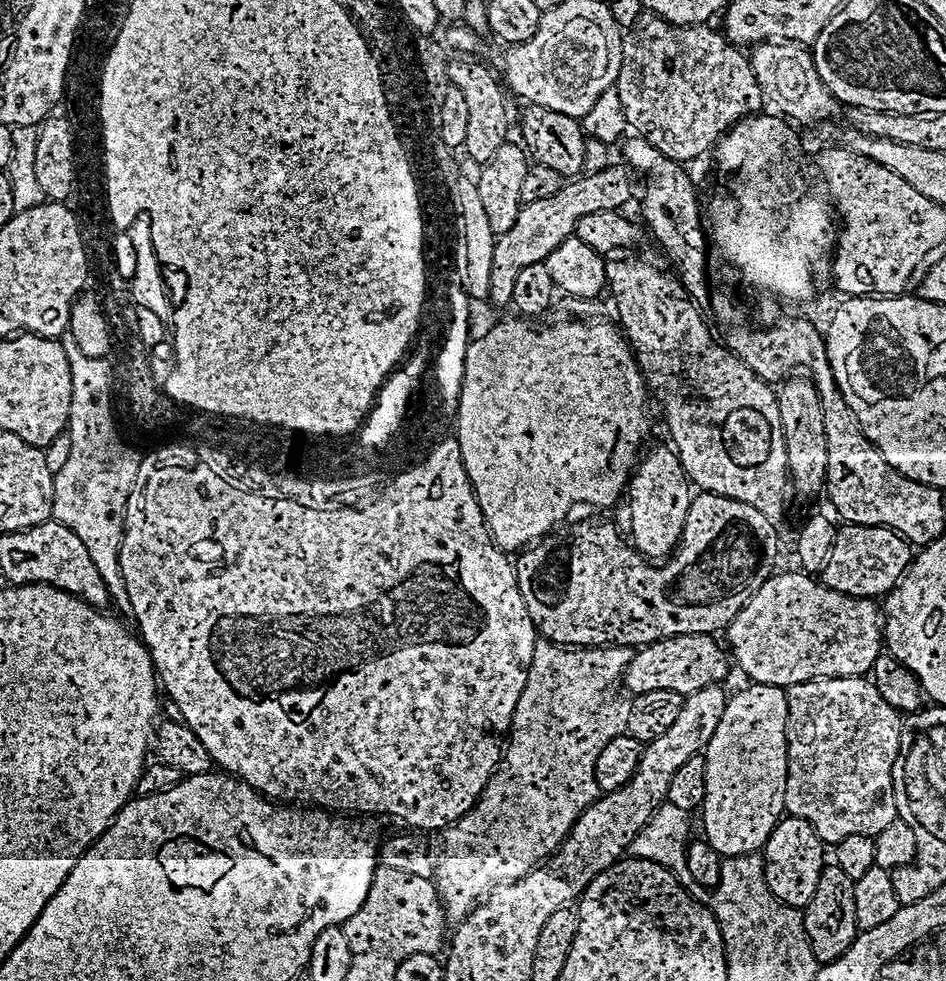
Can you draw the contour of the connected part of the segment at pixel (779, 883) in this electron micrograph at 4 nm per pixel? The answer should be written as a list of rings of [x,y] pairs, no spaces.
[[[785,815],[778,821],[776,829],[772,831],[762,849],[764,880],[768,883],[770,891],[791,908],[807,908],[810,898],[814,898],[814,890],[818,890],[820,871],[826,866],[824,851],[824,841],[813,830],[808,820]]]

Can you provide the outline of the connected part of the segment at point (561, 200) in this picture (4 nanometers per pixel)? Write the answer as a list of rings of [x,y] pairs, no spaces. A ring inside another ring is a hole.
[[[627,167],[600,168],[597,172],[581,174],[569,179],[558,194],[551,198],[530,202],[523,205],[514,218],[514,226],[506,230],[506,234],[496,237],[494,246],[494,262],[490,266],[490,290],[488,300],[491,303],[511,305],[511,295],[514,289],[514,282],[518,274],[526,266],[534,263],[544,263],[544,260],[568,236],[573,235],[576,230],[578,218],[586,218],[586,214],[594,214],[594,210],[610,210],[615,212],[623,209],[624,203],[628,200],[628,176],[630,172]]]

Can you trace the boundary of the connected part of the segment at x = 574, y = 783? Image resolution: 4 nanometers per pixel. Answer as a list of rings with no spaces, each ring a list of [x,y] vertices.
[[[543,638],[536,639],[534,642],[534,654],[530,658],[530,666],[528,667],[526,686],[518,698],[518,706],[512,715],[512,726],[508,729],[506,743],[502,749],[500,762],[496,765],[496,771],[486,782],[486,786],[482,790],[482,794],[475,806],[466,814],[462,814],[462,818],[458,818],[448,825],[442,832],[444,841],[440,844],[440,856],[438,852],[434,860],[434,881],[437,894],[444,905],[444,913],[449,921],[459,922],[463,920],[493,888],[499,888],[502,884],[512,884],[518,878],[525,876],[530,869],[537,868],[537,866],[543,864],[552,853],[560,849],[560,843],[568,837],[568,831],[572,829],[578,817],[602,794],[598,782],[594,778],[594,762],[598,762],[598,754],[602,754],[602,746],[606,746],[606,742],[610,742],[615,736],[625,735],[628,726],[629,701],[627,699],[620,700],[619,694],[616,693],[616,687],[618,689],[621,687],[624,672],[632,660],[633,653],[633,649],[628,646],[578,648],[556,644],[552,640]]]

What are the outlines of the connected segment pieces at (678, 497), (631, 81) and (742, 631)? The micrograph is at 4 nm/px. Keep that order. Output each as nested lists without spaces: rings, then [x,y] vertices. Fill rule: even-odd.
[[[668,446],[650,448],[639,457],[626,489],[626,507],[630,510],[632,535],[630,543],[645,560],[663,562],[676,551],[680,543],[694,492],[675,451]]]
[[[644,10],[634,26],[626,29],[620,41],[622,62],[614,91],[622,102],[625,125],[671,160],[689,162],[703,152],[711,153],[739,120],[757,115],[763,109],[760,107],[766,104],[751,59],[745,53],[743,56],[737,45],[729,43],[721,31],[716,29],[715,32],[710,27],[707,23],[674,25],[655,12]],[[640,52],[648,52],[641,64]]]
[[[803,570],[795,571],[777,571],[769,576],[729,622],[726,644],[735,667],[737,664],[752,679],[749,681],[753,685],[782,689],[787,689],[790,684],[826,676],[863,676],[871,673],[874,662],[882,655],[882,612],[877,601],[863,596],[848,596],[845,592],[827,588]]]

